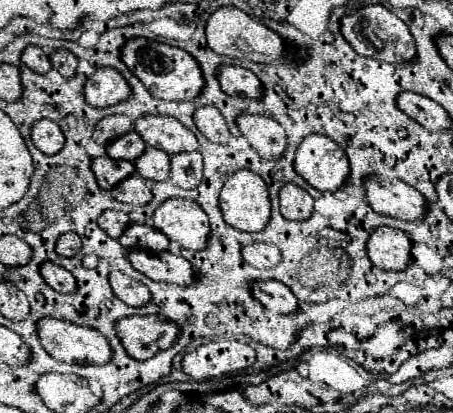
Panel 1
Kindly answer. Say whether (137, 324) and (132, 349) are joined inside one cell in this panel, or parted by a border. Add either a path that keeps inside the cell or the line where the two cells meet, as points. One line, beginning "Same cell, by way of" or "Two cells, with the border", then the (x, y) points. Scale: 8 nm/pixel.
Same cell, by way of (132, 337)

